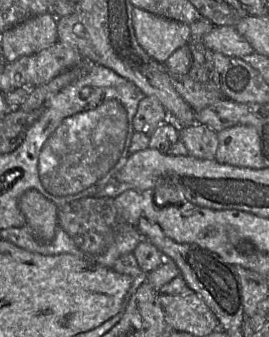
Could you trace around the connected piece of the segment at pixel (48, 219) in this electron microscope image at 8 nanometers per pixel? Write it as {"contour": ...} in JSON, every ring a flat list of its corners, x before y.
{"contour":[[35,189,24,192,18,206,33,236,41,243,50,243,58,227,58,207]]}

